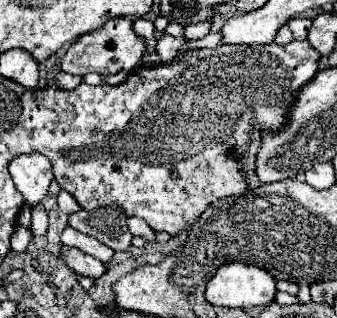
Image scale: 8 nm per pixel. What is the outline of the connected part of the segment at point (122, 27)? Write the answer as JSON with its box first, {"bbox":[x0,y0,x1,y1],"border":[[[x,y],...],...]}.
{"bbox":[60,18,146,76],"border":[[[112,18],[108,20],[102,28],[84,34],[78,42],[74,42],[66,54],[60,60],[60,68],[68,74],[78,74],[84,76],[88,72],[98,72],[98,74],[116,74],[120,70],[134,70],[136,66],[142,64],[142,56],[146,52],[144,38],[134,34],[132,30],[132,20],[128,18]]]}

